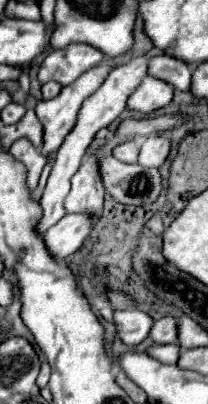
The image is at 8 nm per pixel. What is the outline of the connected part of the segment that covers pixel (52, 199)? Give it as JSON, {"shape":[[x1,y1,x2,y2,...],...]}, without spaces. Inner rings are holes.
{"shape":[[150,49,148,53,140,55,140,57,134,57,130,59,126,65,120,65,116,67,108,77,106,81,98,87,98,91,94,95,90,95,82,109,80,109,80,115,78,115,78,121,76,121,76,127,68,133,68,137,64,139,64,143,60,145,58,153,56,153,56,161,54,161,54,167,50,171,50,177,48,177,48,183,46,183,46,189,44,189,44,195,40,199,40,205,44,209,44,215,38,223,38,231,40,233,46,233,46,229,50,229,52,225,56,225,64,215,66,215,66,209,64,209,64,199,66,195,70,193,70,179,72,175,78,171,82,159,84,159,84,153,88,149,88,145,92,143,94,135,102,129,102,127,108,127,124,109,126,109,126,101,128,97,136,91,136,87,140,85,140,81,148,75,148,61,152,59,152,55,162,55,164,51,160,49]]}

